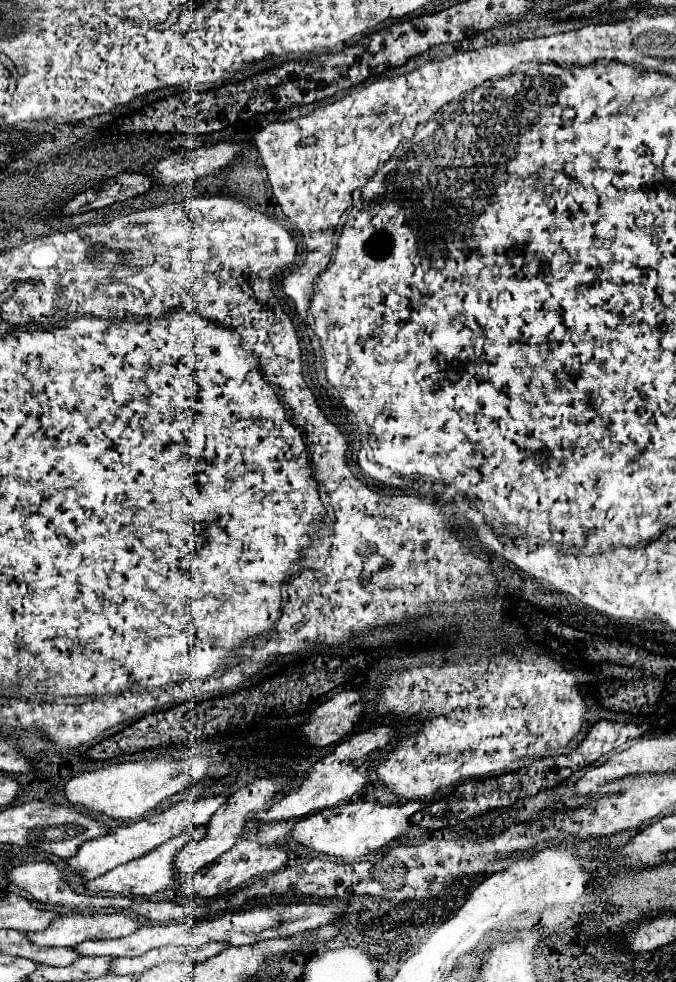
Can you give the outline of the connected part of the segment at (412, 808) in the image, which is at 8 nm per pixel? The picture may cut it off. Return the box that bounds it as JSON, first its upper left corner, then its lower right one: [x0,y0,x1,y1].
[291,800,427,860]

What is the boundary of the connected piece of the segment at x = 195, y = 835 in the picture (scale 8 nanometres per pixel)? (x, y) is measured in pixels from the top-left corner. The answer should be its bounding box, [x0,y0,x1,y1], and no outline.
[85,826,207,898]

